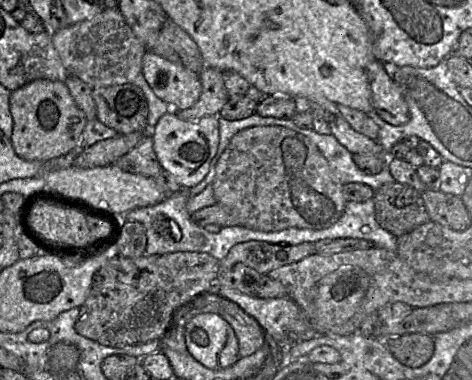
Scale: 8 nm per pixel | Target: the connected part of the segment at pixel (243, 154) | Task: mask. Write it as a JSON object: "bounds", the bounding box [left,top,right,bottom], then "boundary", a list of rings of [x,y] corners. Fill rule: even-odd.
{"bounds":[212,126,347,232],"boundary":[[[254,126],[241,130],[232,137],[216,165],[216,174],[212,182],[216,203],[228,214],[228,226],[242,226],[252,230],[276,232],[287,228],[320,230],[334,225],[344,214],[347,199],[343,194],[343,185],[332,173],[327,160],[310,139],[282,126]]]}

